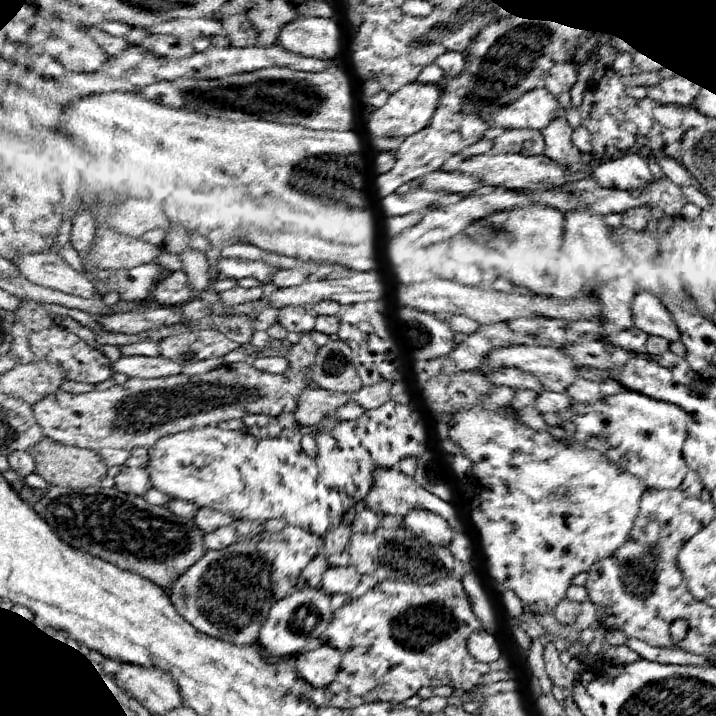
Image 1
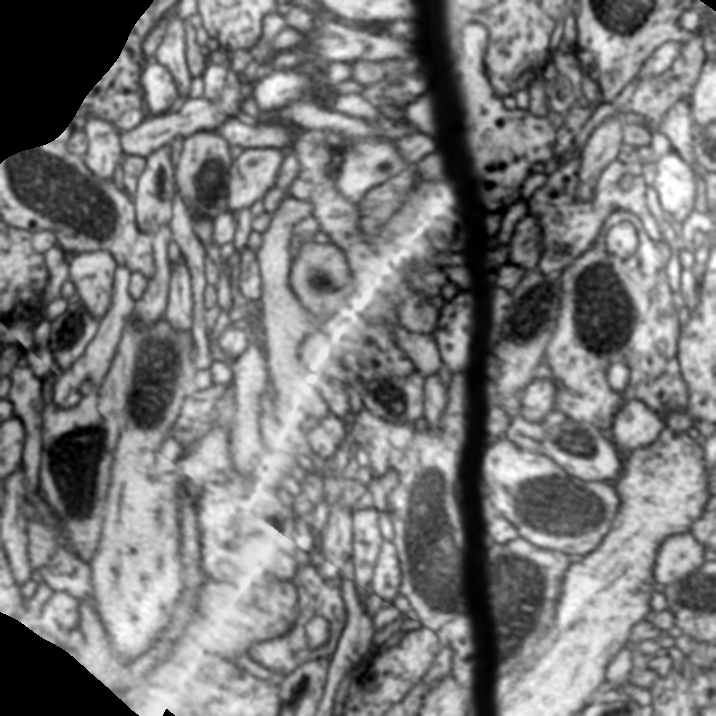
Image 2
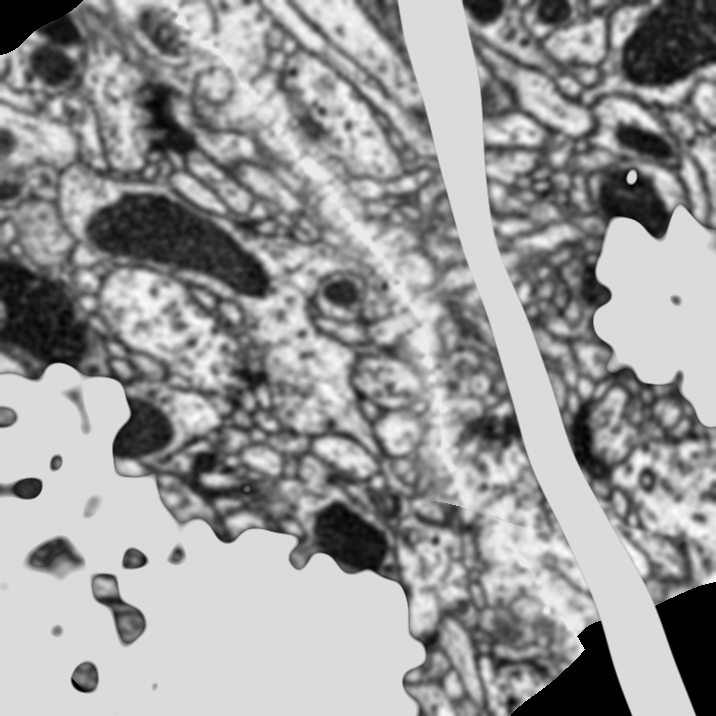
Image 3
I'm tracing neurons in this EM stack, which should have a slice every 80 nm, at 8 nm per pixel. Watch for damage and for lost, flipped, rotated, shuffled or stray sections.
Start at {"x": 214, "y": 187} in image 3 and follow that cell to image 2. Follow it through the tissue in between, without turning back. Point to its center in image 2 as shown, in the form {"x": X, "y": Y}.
{"x": 368, "y": 537}

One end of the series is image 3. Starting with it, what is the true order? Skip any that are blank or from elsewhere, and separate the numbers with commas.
3, 2, 1

